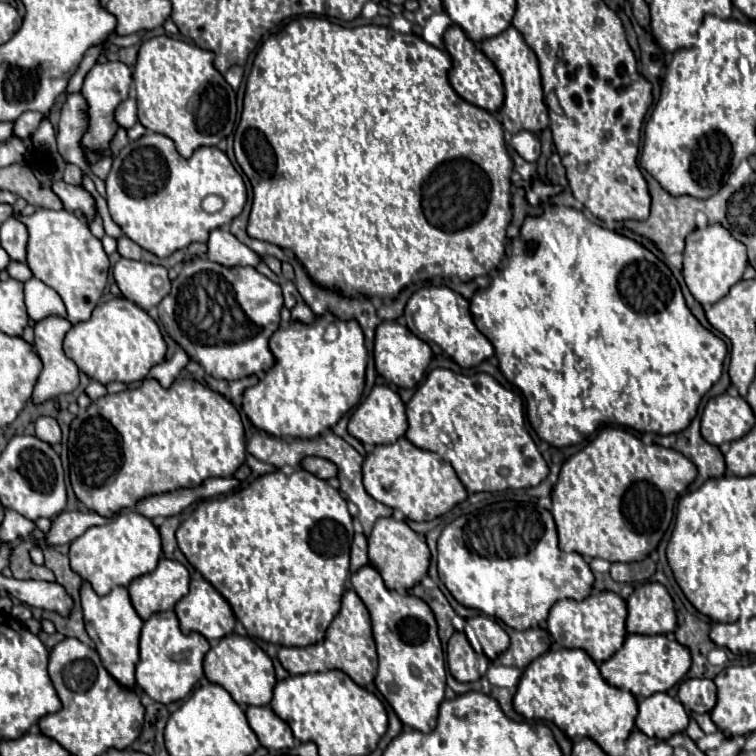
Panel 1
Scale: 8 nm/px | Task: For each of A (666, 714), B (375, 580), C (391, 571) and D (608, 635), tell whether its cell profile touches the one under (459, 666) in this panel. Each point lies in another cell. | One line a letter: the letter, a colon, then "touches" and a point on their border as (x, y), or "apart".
A: apart
B: touches (445, 662)
C: apart
D: apart

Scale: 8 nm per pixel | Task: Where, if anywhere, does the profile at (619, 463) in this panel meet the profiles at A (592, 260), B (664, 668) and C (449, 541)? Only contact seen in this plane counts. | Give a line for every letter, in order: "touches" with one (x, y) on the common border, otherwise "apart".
A: touches (616, 425)
B: apart
C: touches (558, 540)

